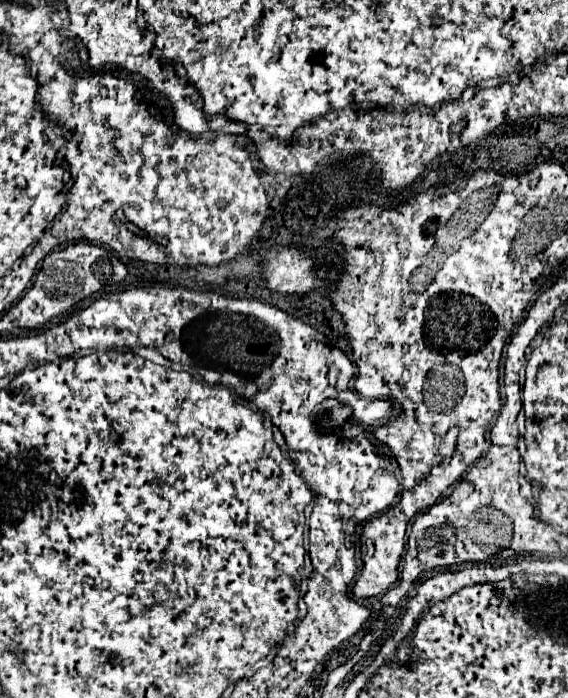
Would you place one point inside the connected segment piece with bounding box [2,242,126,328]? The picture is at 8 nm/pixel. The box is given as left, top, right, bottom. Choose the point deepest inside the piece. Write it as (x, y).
(67, 276)

